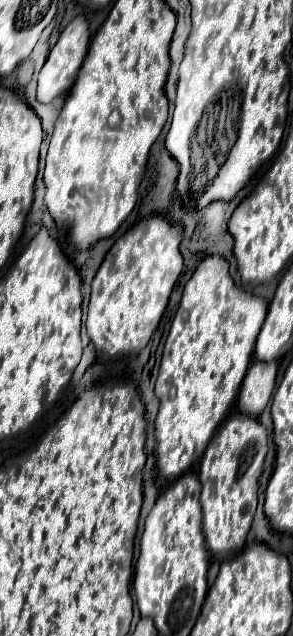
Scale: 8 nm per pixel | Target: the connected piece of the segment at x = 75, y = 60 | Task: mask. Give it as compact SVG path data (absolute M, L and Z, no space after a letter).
M76 16L60 34L38 76L38 100L48 104L68 92L86 58L90 30L84 16Z

